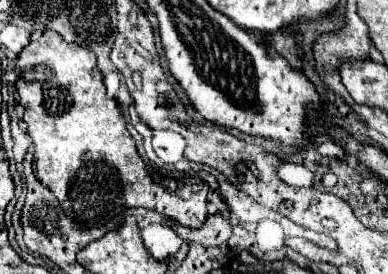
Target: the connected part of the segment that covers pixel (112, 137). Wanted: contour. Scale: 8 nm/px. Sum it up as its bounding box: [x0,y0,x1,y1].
[16,31,208,229]

